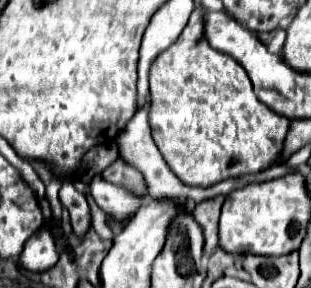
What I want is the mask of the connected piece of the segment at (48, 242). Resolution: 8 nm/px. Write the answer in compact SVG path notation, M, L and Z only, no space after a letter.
M49 228L39 230L31 240L27 240L21 256L19 256L19 266L29 270L29 272L45 272L53 268L59 260L57 244Z

